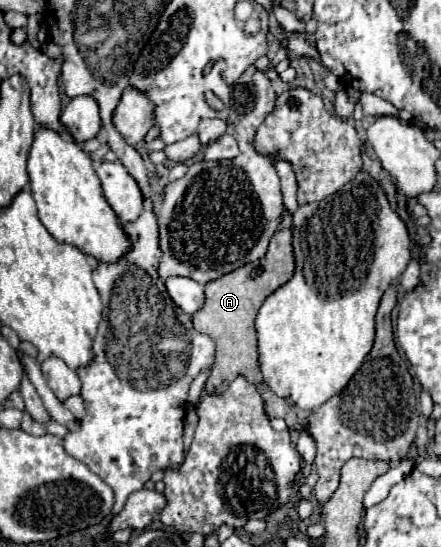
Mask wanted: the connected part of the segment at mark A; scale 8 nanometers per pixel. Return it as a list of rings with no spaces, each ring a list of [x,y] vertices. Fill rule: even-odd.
[[[277,229],[275,235],[271,237],[269,249],[265,253],[263,259],[259,259],[257,263],[247,263],[215,281],[209,281],[205,285],[205,305],[195,311],[193,317],[193,327],[199,333],[209,335],[215,345],[217,345],[217,359],[215,365],[209,373],[209,379],[205,381],[205,391],[207,393],[221,393],[223,389],[227,389],[227,385],[237,377],[243,375],[247,377],[247,381],[255,383],[255,387],[259,389],[263,401],[265,401],[265,413],[269,415],[269,419],[273,417],[283,417],[289,425],[289,429],[299,429],[301,423],[297,421],[295,413],[291,413],[291,407],[287,405],[285,399],[277,397],[275,393],[271,393],[271,389],[267,387],[267,383],[261,377],[259,371],[259,355],[257,355],[257,335],[255,335],[255,315],[261,307],[261,303],[283,283],[289,281],[289,277],[293,275],[293,247],[291,247],[291,229]]]

